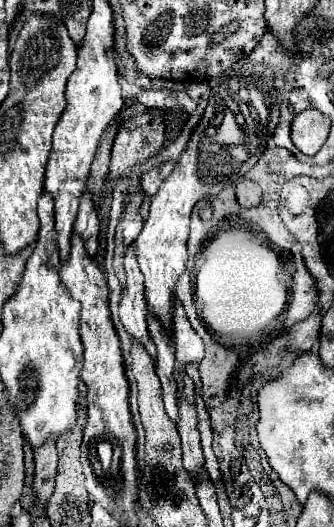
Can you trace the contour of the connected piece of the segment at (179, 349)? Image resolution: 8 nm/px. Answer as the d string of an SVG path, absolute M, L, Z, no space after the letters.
M174 299L172 307L172 339L176 349L176 379L178 379L190 361L200 363L204 357L204 343L192 329L186 311L178 299Z

